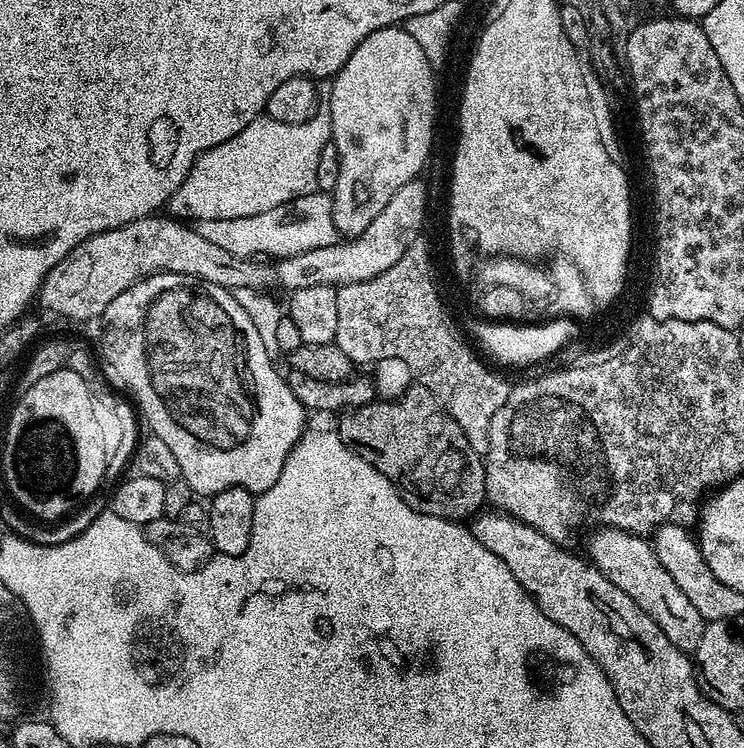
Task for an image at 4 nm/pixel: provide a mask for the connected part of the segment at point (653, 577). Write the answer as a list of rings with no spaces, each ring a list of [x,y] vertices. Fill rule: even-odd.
[[[597,527],[596,532],[588,540],[588,552],[586,556],[595,564],[605,578],[614,582],[618,590],[622,590],[628,597],[634,599],[644,613],[658,623],[662,634],[683,652],[693,653],[701,640],[702,630],[706,621],[695,609],[690,598],[683,593],[674,582],[673,576],[659,562],[653,545],[645,537],[617,528]]]

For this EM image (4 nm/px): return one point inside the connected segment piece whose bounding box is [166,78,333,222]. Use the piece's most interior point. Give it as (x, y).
(270, 163)

